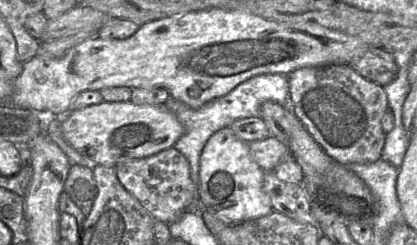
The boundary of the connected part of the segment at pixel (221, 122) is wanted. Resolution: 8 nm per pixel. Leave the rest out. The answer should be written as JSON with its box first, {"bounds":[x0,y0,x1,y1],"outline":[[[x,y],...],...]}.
{"bounds":[163,74,292,189],"outline":[[[261,74],[254,76],[235,87],[228,94],[216,98],[200,108],[193,109],[174,98],[167,99],[163,106],[174,113],[183,126],[183,134],[174,144],[190,164],[190,175],[199,189],[200,156],[209,138],[218,130],[230,126],[238,119],[261,116],[261,106],[266,101],[274,101],[292,109],[288,75]]]}

